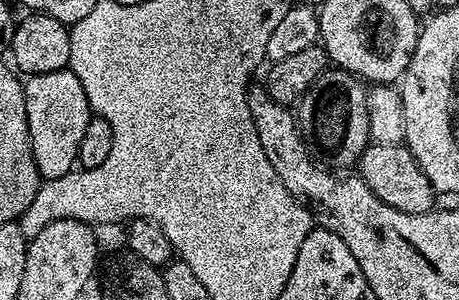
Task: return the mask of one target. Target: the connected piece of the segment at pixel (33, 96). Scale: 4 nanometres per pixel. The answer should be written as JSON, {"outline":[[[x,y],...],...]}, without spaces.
{"outline":[[[71,70],[39,73],[24,80],[29,140],[42,180],[58,179],[78,166],[77,154],[91,118],[87,93]]]}

